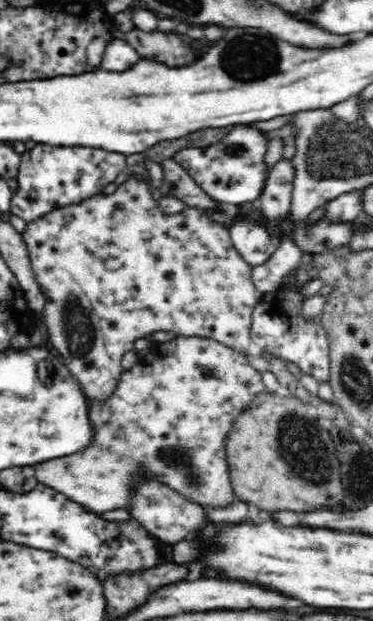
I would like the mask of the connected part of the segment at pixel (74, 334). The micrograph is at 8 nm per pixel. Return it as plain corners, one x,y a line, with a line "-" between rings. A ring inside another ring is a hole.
128,175
127,180
118,186
114,193
93,195
82,203
50,211
42,218
27,222
26,228
22,232
23,241
29,250
33,274
35,274
35,279
38,281
41,291
44,291
48,297
48,303
45,304
41,313
45,327
49,332
51,347
55,347
59,351
63,363
66,363
67,369
80,384
86,396
93,396
93,398
108,396
116,387
116,381
119,380
120,373
123,371
123,367
121,367
123,355
133,349
137,339
145,338
146,335
155,333
155,331
171,331
177,336
197,336
218,340
219,343
237,348
238,351
245,354
249,353
249,347
251,347
252,311
257,301
266,293
259,292
258,288
254,286
251,276
254,268
242,258
234,246
234,240
231,239
226,224
216,220
219,219
217,213
209,215
208,212
199,208
187,207
181,212
166,213
160,205
157,205
157,202
153,201
151,194
149,182
139,181
139,178

